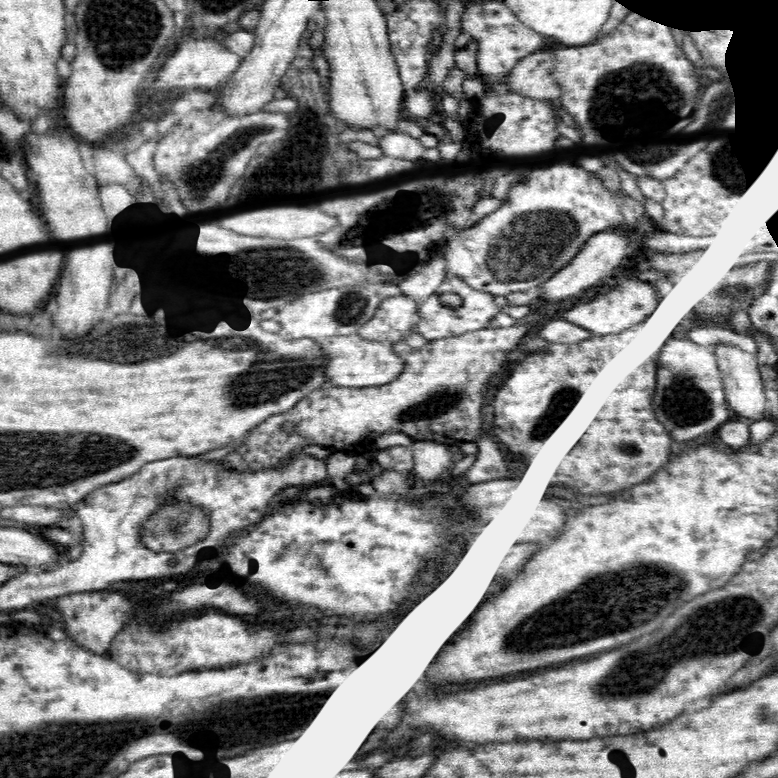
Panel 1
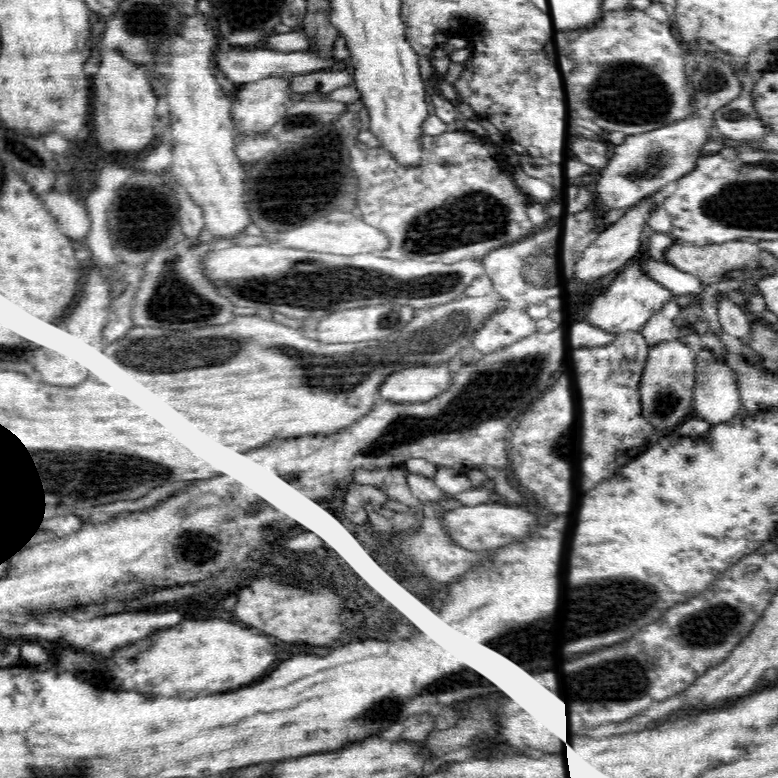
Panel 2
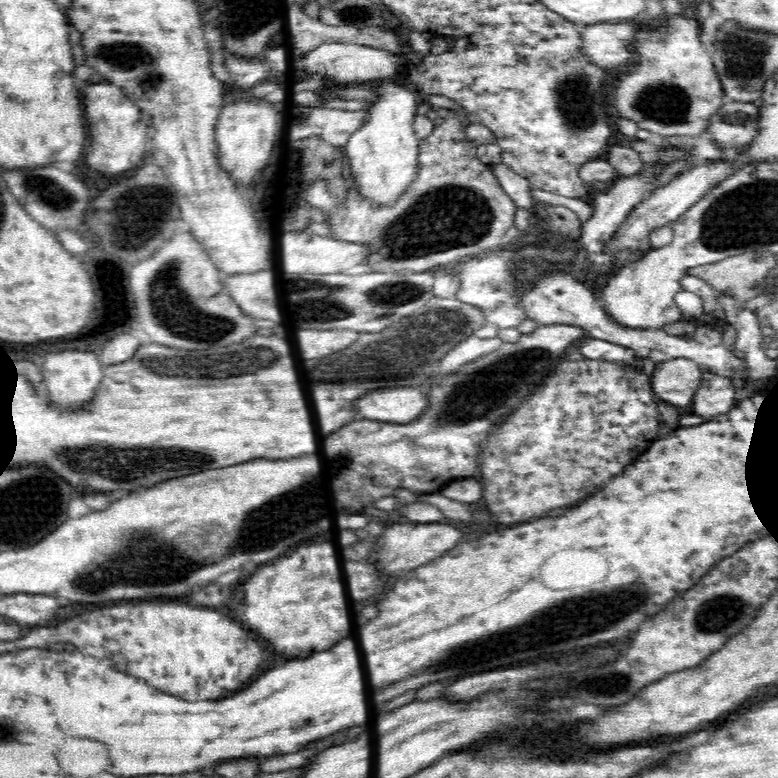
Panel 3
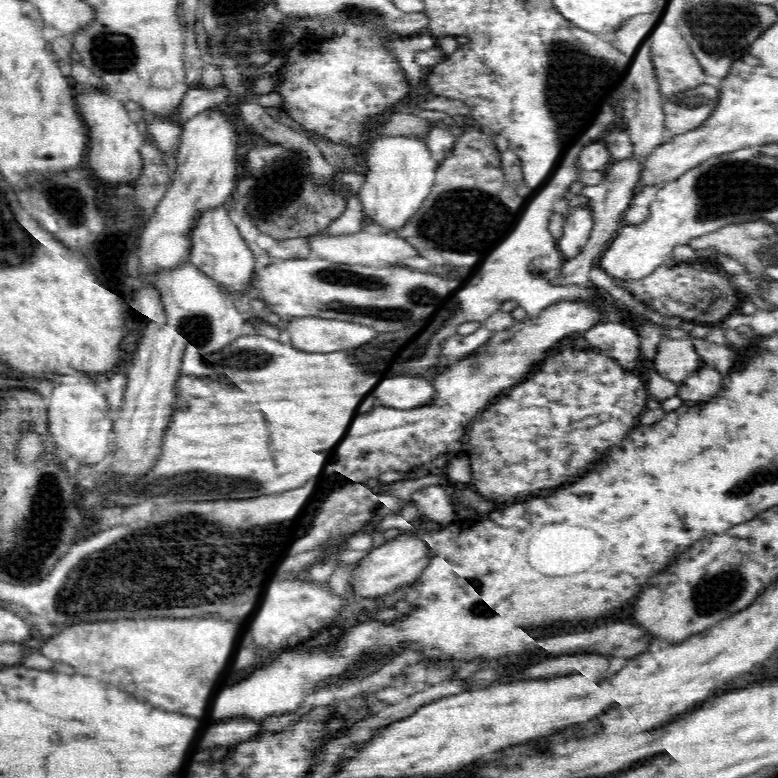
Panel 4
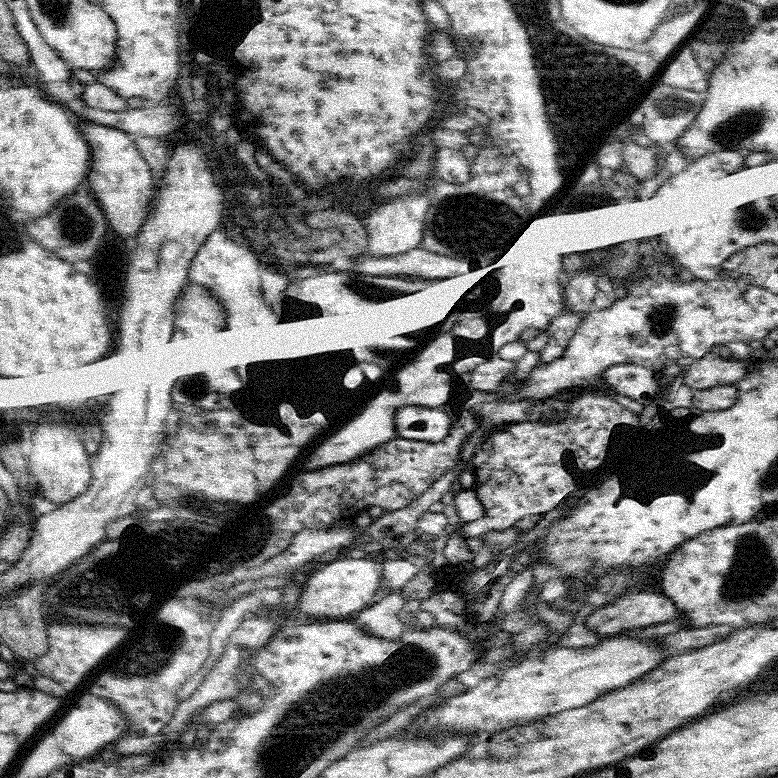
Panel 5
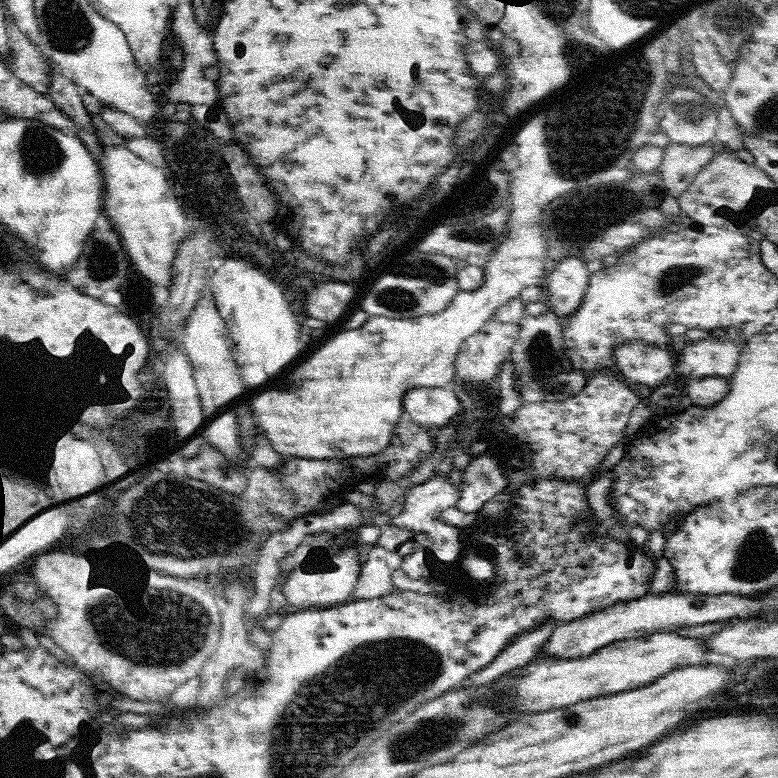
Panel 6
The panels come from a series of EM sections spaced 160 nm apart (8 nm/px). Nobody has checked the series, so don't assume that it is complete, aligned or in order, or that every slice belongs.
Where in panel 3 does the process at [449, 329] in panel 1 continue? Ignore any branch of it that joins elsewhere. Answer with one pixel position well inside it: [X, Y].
[466, 352]

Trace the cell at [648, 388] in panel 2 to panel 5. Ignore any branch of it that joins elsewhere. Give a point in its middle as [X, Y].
[709, 371]

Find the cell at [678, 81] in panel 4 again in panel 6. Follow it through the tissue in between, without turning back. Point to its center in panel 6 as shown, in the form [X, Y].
[709, 65]

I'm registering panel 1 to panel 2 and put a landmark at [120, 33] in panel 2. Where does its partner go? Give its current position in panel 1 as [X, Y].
[96, 37]

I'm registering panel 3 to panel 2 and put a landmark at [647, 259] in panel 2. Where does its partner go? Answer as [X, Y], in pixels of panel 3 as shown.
[646, 275]

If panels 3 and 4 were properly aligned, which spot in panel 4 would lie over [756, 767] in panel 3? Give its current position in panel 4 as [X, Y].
[742, 748]

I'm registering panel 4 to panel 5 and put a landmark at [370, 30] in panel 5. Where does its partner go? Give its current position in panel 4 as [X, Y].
[369, 24]

